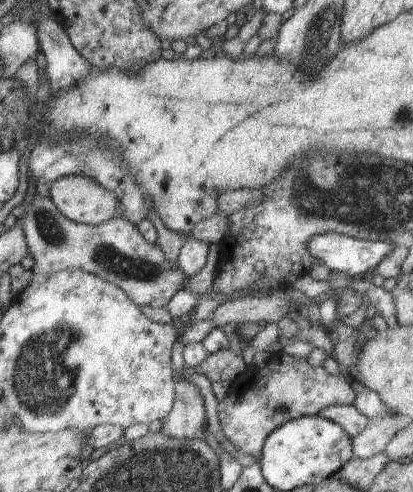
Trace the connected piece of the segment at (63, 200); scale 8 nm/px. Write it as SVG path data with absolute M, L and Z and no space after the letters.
M60 176L49 186L52 202L60 214L76 224L100 225L122 217L116 196L86 176Z

